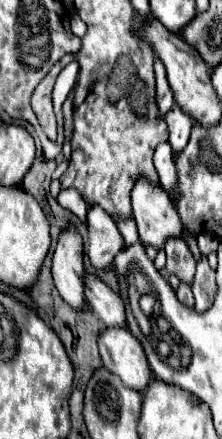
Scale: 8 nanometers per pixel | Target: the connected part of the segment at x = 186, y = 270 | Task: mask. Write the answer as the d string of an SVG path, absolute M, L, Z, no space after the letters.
M172 237L166 241L164 251L166 252L166 271L178 275L180 281L192 285L192 279L196 273L196 263L194 263L194 257L192 257L188 245L180 237Z

